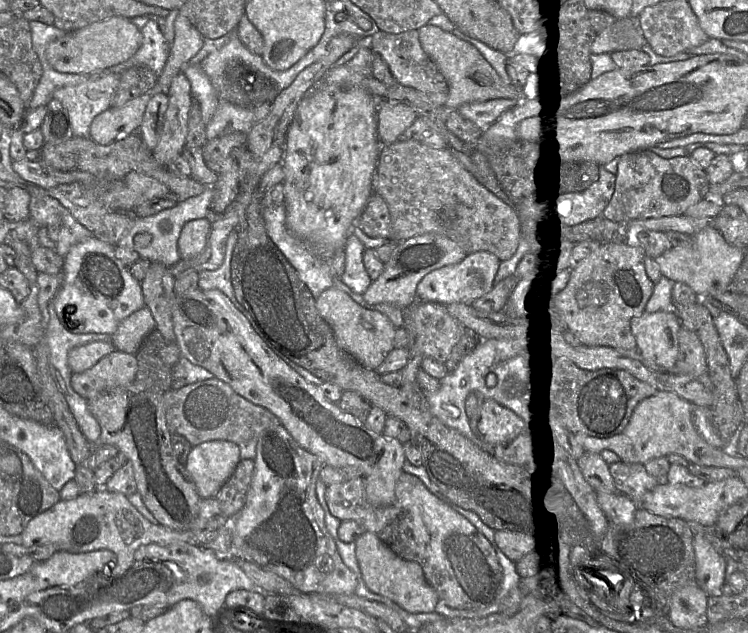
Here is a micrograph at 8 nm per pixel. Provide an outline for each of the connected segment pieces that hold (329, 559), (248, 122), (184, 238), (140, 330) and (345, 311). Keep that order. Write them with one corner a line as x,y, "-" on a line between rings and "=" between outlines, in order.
279,425
258,439
255,469
246,503
242,510
230,517
233,551
240,558
254,562
289,581
303,594
352,594
357,586
356,575
342,561
336,544
328,532
324,511
316,495
316,483
324,461
302,448
291,434
=
219,99
216,110
206,125
206,138
211,140
225,132
247,134
253,125
253,108
=
206,218
189,221
184,225
178,240
181,260
189,261
203,251
211,226
212,223
=
145,305
120,322
111,336
116,350
136,354
146,336
156,329
151,311
=
335,285
323,291
315,301
319,314
332,328
338,346
367,369
375,371
394,349
396,327
386,315
361,306

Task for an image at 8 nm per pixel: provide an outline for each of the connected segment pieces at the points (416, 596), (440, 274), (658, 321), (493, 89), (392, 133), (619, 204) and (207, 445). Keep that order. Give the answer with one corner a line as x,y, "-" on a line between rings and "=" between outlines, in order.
365,531
355,543
360,572
370,591
389,598
410,613
435,611
439,600
438,594
425,579
423,570
418,563
399,557
371,532
=
487,251
467,254
460,262
433,270
424,276
417,285
417,301
442,305
471,304
472,301
482,297
493,288
500,262
496,255
=
644,311
631,321
637,349
648,361
663,368
673,368
679,354
681,322
673,311
=
428,23
418,29
418,36
422,49
447,81
448,97
444,104
446,107
457,109
465,103
494,98
525,98
523,88
504,82
472,44
=
379,99
377,132
381,144
397,141
416,118
417,113
412,107
386,99
=
649,149
630,152
622,155
619,159
615,191
602,215
619,224
635,219
683,215
689,207
708,195
709,186
706,172
697,166
690,156
667,159
=
213,440
194,446
186,469
202,499
215,498
241,460
237,444

